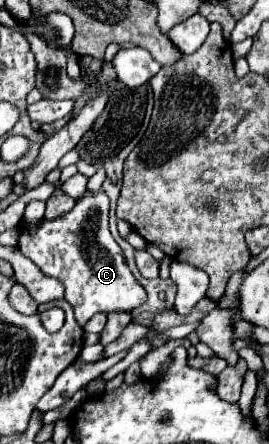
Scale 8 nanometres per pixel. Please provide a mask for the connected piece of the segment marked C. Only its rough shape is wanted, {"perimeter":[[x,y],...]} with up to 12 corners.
{"perimeter":[[108,195],[20,223],[18,249],[64,285],[80,327],[146,289],[108,229]]}

